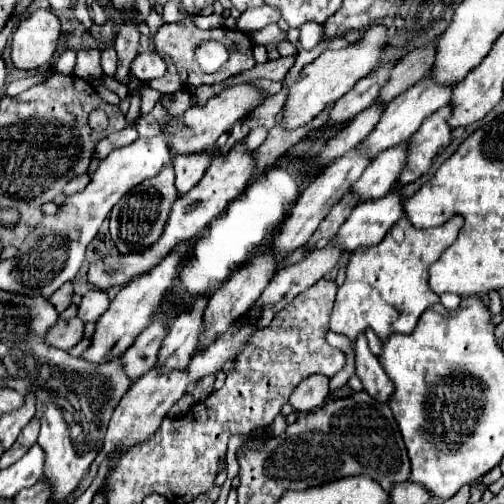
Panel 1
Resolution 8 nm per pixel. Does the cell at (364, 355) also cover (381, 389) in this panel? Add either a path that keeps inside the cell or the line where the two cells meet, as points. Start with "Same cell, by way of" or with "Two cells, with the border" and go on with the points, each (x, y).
Same cell, by way of (381, 377)

